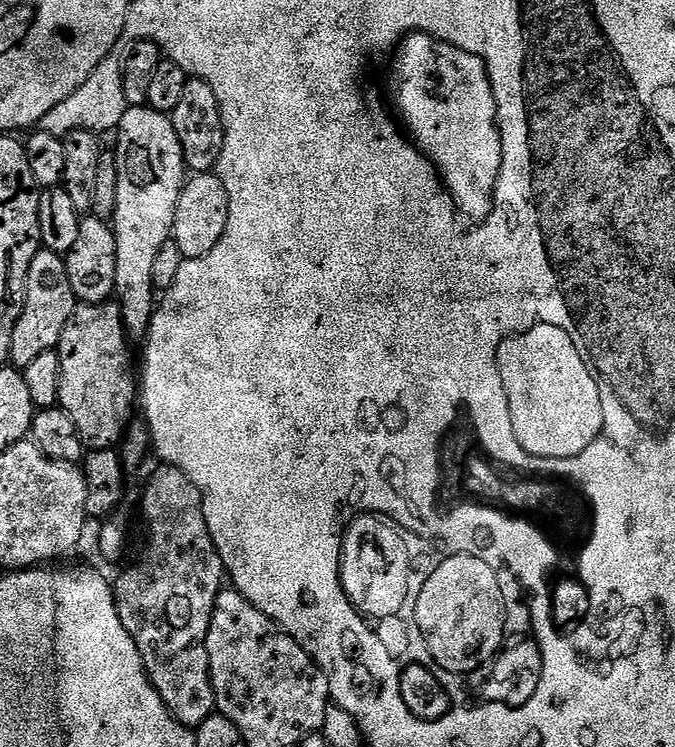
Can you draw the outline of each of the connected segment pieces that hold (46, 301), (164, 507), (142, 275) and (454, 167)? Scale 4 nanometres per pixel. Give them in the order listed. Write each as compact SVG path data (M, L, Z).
M47 250L36 252L28 271L24 309L14 326L11 363L23 370L38 354L59 349L62 330L66 330L66 322L70 322L70 314L74 314L77 303L74 290L70 290L70 278L66 278L63 255Z
M163 462L155 466L144 488L144 528L148 537L136 564L114 580L116 609L126 634L138 646L148 681L158 690L172 717L195 730L216 712L206 634L226 573L206 526L198 486L178 466Z
M132 106L120 116L120 126L115 129L116 165L118 166L118 206L114 217L116 241L118 242L118 274L116 275L115 299L120 305L120 313L124 319L124 328L129 337L143 337L147 333L154 311L154 258L158 250L172 234L174 210L178 206L180 191L184 188L186 165L184 151L178 142L178 134L174 130L171 119L165 113L155 112L147 106Z
M414 32L404 37L392 58L392 77L388 80L388 88L400 111L403 131L410 137L411 143L432 161L457 209L463 215L465 212L473 216L473 221L483 220L492 208L492 194L496 190L502 166L500 125L496 123L496 103L484 60L424 32Z

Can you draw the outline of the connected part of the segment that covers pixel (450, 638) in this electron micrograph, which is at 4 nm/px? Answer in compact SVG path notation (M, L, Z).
M457 550L456 552L451 552L445 554L441 557L441 562L437 562L436 567L432 568L432 572L429 572L427 576L420 581L419 591L416 593L417 601L413 604L410 611L413 615L413 621L416 626L416 633L420 635L420 640L426 642L426 649L430 656L426 658L438 658L442 664L446 664L446 668L450 670L478 670L482 664L485 662L490 662L491 660L497 659L501 655L500 647L504 644L504 631L509 631L510 621L504 616L504 588L502 584L498 584L498 578L494 578L494 574L476 558L472 556L466 556L465 550Z

